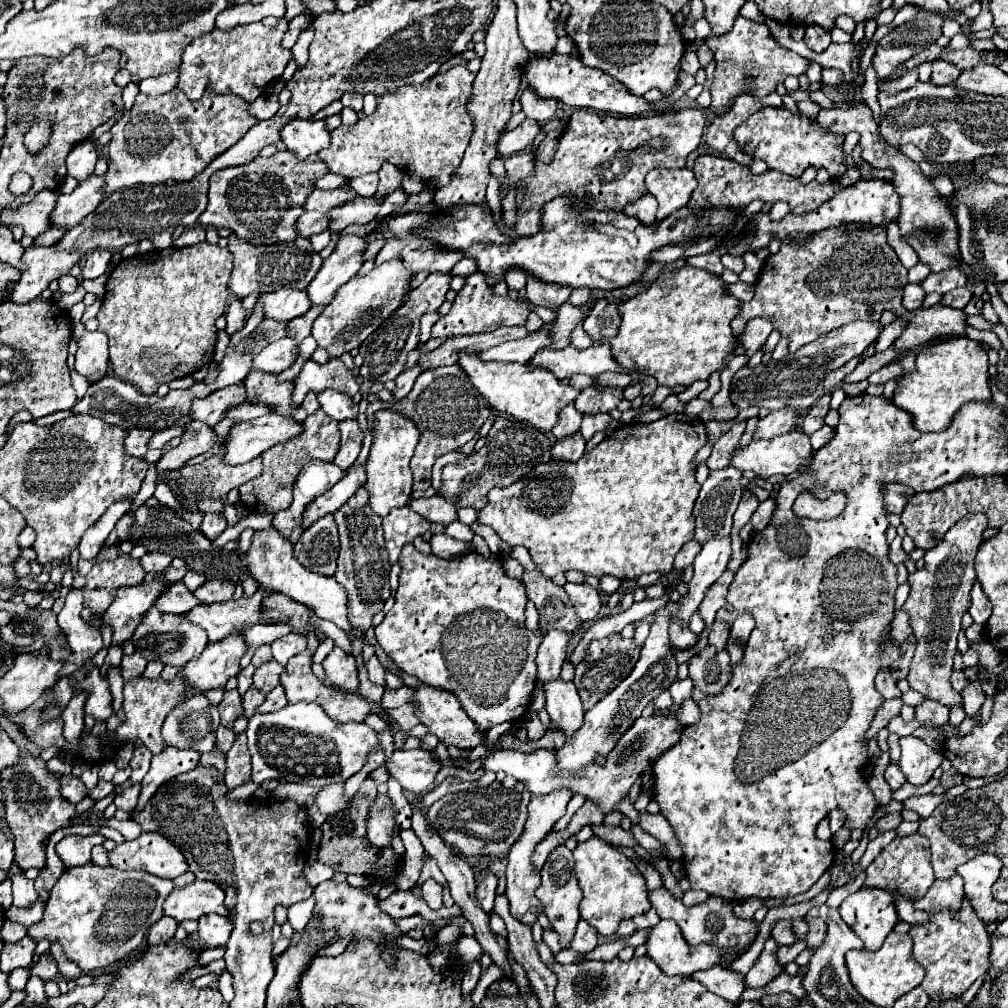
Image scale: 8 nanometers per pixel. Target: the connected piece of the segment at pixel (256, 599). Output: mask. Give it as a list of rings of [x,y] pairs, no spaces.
[[[258,590],[248,598],[242,596],[238,600],[228,600],[220,604],[196,606],[196,610],[190,610],[184,616],[204,628],[210,642],[220,642],[234,632],[242,632],[244,628],[250,628],[254,624],[264,624],[260,616],[260,610],[264,608],[264,596],[264,590]]]

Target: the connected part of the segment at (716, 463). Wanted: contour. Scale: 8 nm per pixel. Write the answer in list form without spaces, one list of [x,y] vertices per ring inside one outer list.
[[[738,422],[726,434],[720,436],[720,440],[712,448],[710,458],[706,460],[710,470],[720,470],[720,468],[728,468],[730,466],[730,458],[732,458],[734,450],[738,448],[744,430],[746,430],[746,422]]]

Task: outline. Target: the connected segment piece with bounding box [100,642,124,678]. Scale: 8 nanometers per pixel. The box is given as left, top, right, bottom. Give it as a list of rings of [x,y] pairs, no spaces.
[[[112,642],[112,646],[108,648],[108,656],[106,656],[106,660],[104,660],[102,668],[100,668],[102,678],[108,678],[108,670],[110,670],[110,668],[120,666],[120,660],[122,660],[122,646],[124,646],[124,644]]]

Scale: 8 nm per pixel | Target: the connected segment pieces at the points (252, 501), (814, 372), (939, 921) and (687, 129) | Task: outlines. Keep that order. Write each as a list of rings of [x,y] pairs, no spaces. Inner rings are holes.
[[[318,410],[316,414],[308,416],[304,420],[304,434],[300,434],[300,438],[294,438],[292,442],[280,444],[272,450],[266,450],[262,454],[264,460],[264,474],[254,478],[252,482],[246,482],[244,486],[240,486],[240,500],[244,502],[246,510],[250,512],[278,512],[284,510],[292,504],[292,484],[298,476],[298,472],[302,470],[302,466],[306,462],[310,462],[312,458],[324,460],[324,462],[332,462],[338,448],[340,448],[340,430],[338,430],[338,422],[332,420],[324,410]]]
[[[850,322],[848,326],[834,330],[834,334],[824,334],[824,338],[810,342],[796,354],[788,354],[782,360],[768,360],[754,368],[744,366],[732,378],[732,390],[730,390],[732,404],[740,410],[750,406],[768,410],[780,410],[780,408],[808,410],[818,398],[826,394],[824,390],[820,390],[820,382],[826,378],[826,374],[844,366],[844,362],[848,362],[856,354],[862,354],[864,348],[872,344],[878,334],[880,334],[878,322]]]
[[[968,898],[962,900],[958,912],[948,908],[930,912],[928,922],[912,926],[910,936],[914,940],[914,958],[926,968],[926,976],[920,986],[930,1000],[962,996],[976,982],[976,978],[990,968],[990,934]]]
[[[576,110],[566,124],[560,144],[556,150],[556,156],[550,164],[536,162],[534,176],[526,178],[526,198],[522,206],[518,208],[518,222],[516,232],[520,236],[532,236],[540,232],[540,212],[546,202],[558,198],[558,196],[574,196],[574,198],[586,198],[586,204],[596,202],[596,210],[618,210],[622,212],[628,202],[634,202],[646,194],[644,178],[654,168],[684,168],[686,158],[690,152],[694,152],[700,142],[704,128],[710,124],[710,118],[704,110],[680,110],[672,112],[676,118],[668,118],[668,114],[654,114],[648,118],[624,118],[624,116],[612,116],[612,114],[600,114],[594,110]]]

